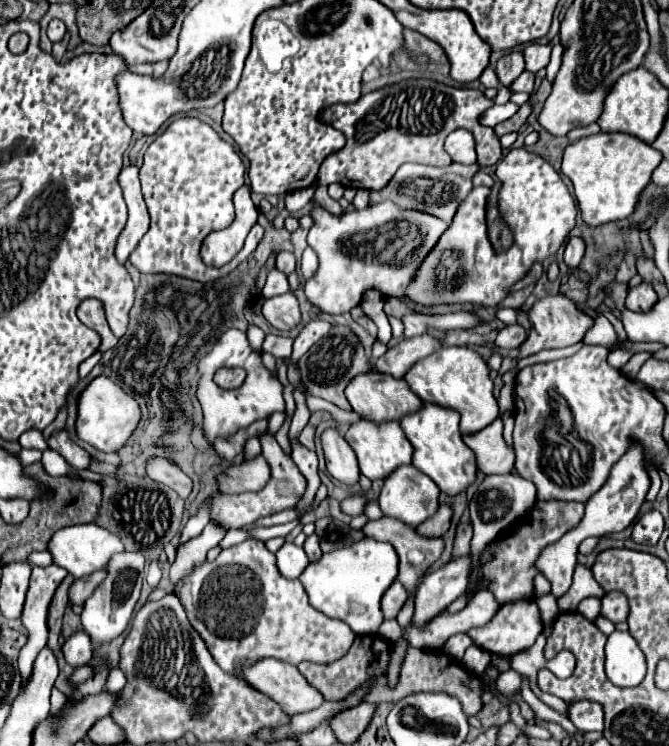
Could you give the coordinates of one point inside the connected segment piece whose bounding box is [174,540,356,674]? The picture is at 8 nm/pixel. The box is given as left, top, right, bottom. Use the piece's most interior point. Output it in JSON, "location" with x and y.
{"location":[243,617]}

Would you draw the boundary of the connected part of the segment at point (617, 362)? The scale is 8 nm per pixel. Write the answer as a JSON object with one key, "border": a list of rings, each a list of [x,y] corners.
{"border":[[[616,350],[616,352],[610,352],[608,362],[610,362],[614,368],[622,368],[632,356],[634,356],[634,352],[628,352],[628,350]]]}

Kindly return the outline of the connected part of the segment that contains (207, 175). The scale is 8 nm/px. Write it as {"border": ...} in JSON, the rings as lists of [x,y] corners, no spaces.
{"border":[[[196,118],[174,120],[144,154],[140,182],[152,224],[130,254],[129,261],[142,274],[172,274],[202,284],[230,274],[238,264],[249,258],[262,240],[264,228],[260,224],[250,230],[242,249],[230,264],[224,266],[224,270],[208,270],[200,258],[200,246],[210,232],[224,230],[232,224],[232,196],[244,184],[244,172],[246,168],[238,152],[208,124]]]}

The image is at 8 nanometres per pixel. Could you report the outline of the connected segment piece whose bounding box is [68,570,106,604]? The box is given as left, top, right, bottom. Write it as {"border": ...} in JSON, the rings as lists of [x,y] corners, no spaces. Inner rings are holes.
{"border":[[[98,570],[98,572],[92,572],[88,576],[82,576],[82,578],[74,580],[72,586],[68,588],[70,604],[84,604],[86,598],[90,596],[90,592],[94,592],[94,588],[98,586],[98,582],[102,582],[102,576],[106,576],[106,572]]]}

